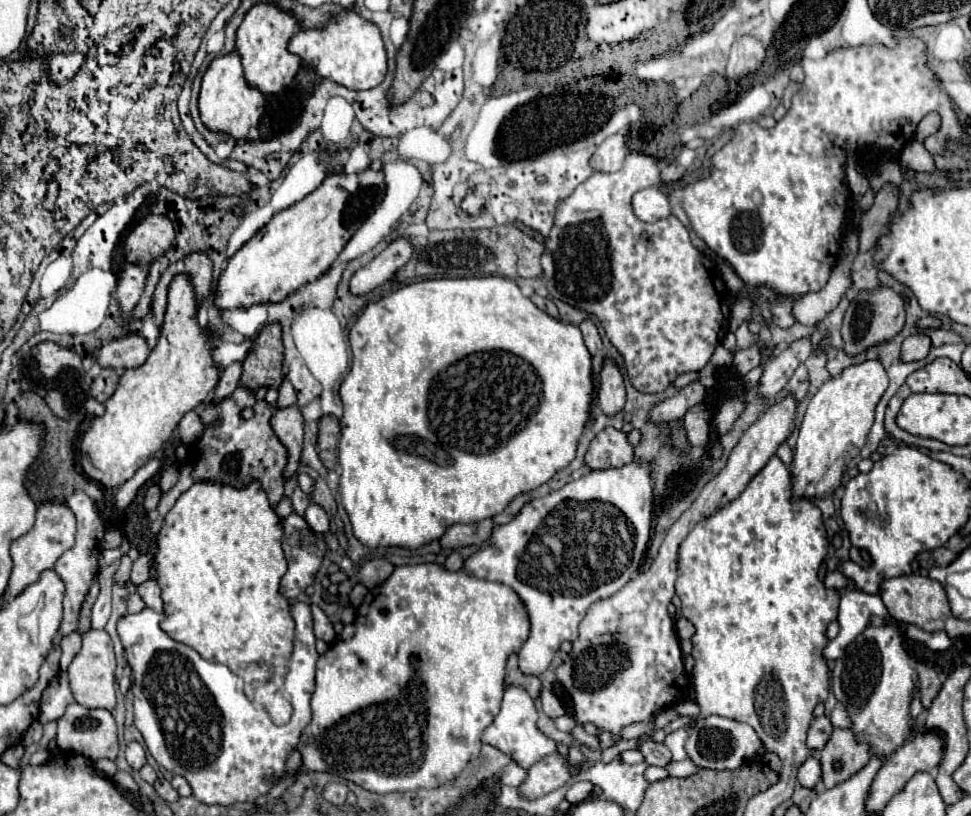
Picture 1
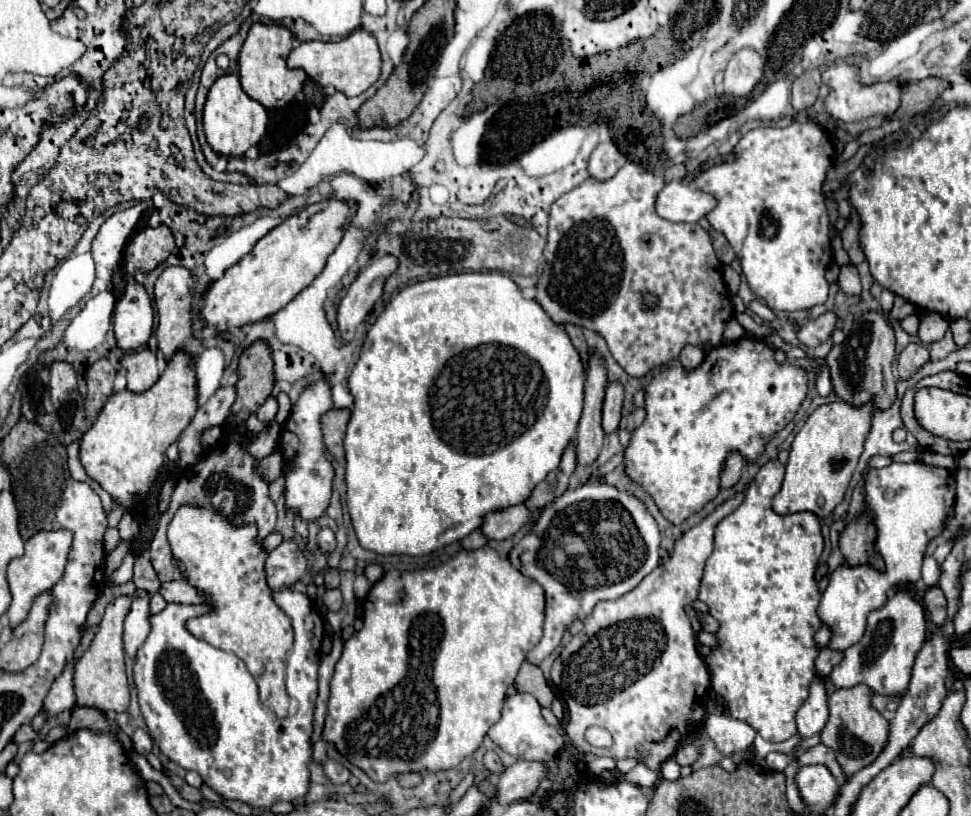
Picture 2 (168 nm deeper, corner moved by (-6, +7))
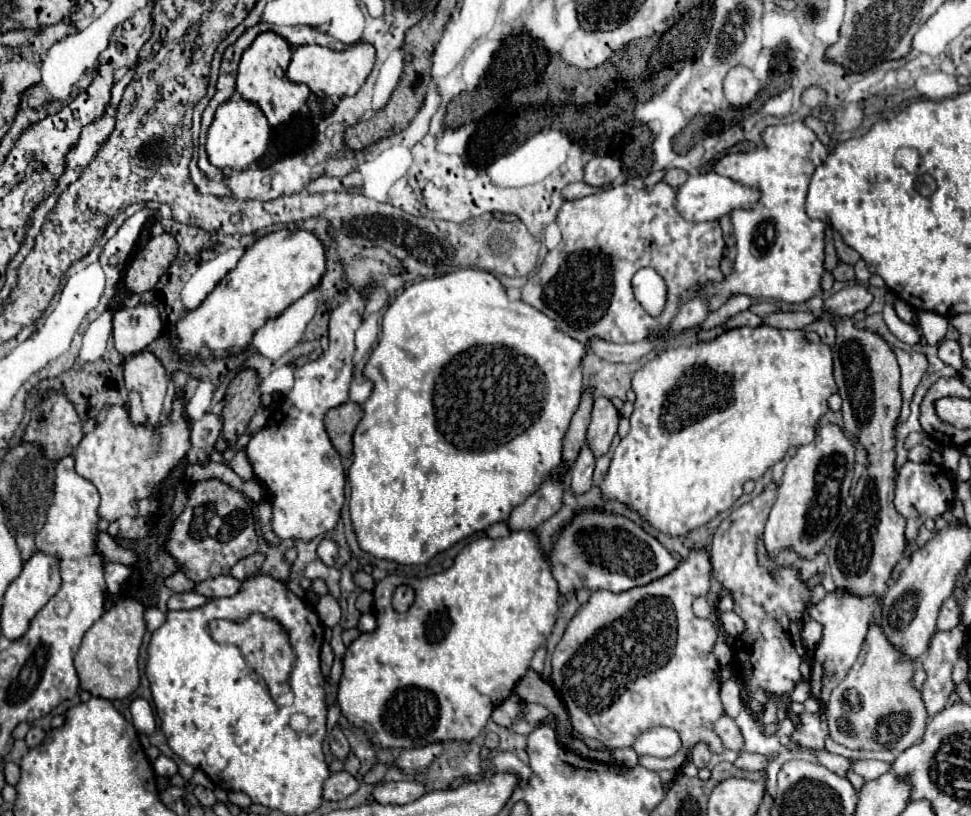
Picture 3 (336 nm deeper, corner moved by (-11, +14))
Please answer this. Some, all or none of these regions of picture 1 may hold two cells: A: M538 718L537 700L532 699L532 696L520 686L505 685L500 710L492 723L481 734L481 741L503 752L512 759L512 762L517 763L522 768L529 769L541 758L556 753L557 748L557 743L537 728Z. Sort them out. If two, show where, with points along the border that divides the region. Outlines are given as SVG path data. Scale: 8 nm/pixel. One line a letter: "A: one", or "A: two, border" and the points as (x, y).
A: one

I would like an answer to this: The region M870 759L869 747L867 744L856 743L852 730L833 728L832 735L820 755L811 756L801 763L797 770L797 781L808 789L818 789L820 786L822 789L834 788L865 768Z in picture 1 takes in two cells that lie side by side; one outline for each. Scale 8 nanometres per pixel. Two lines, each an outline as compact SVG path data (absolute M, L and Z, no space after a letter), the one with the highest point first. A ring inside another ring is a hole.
M833 728L832 735L818 759L822 789L834 788L868 765L871 759L867 744L858 744L852 730Z
M811 756L797 770L797 781L808 789L818 789L821 783L821 765L818 756Z

